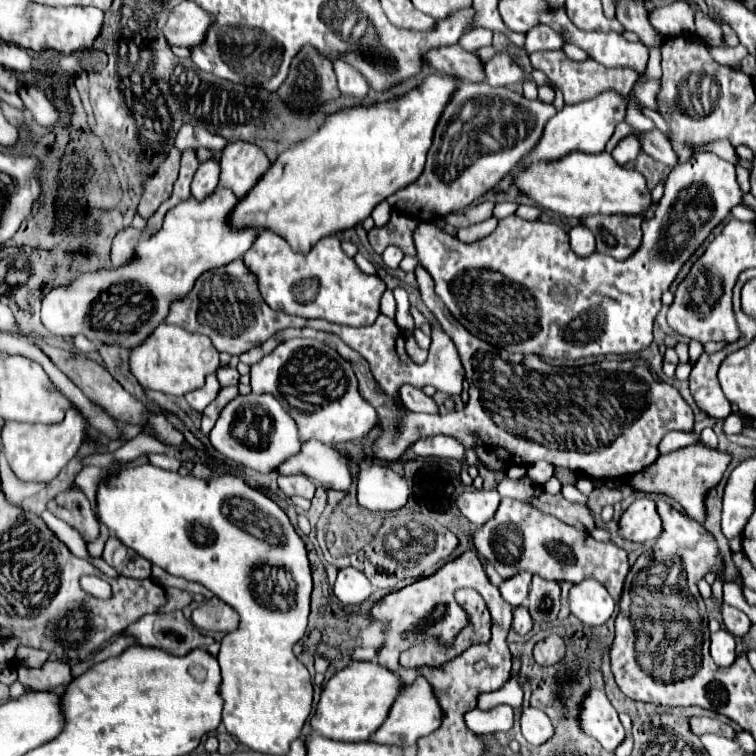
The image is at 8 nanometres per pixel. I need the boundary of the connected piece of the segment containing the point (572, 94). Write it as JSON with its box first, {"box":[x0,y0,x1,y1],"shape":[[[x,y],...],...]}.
{"box":[530,48,638,104],"shape":[[[562,48],[560,50],[532,52],[530,62],[536,70],[542,70],[562,90],[566,104],[576,104],[576,102],[590,100],[590,98],[598,96],[598,92],[604,92],[604,90],[616,90],[620,96],[630,94],[632,86],[638,80],[638,72],[634,72],[632,68],[606,68],[592,58],[584,60],[584,62],[576,62],[576,60],[568,58]]]}

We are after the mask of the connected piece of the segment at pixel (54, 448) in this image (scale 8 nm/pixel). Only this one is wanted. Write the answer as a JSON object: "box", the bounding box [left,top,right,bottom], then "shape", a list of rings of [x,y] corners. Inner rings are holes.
{"box":[2,410,86,482],"shape":[[[68,410],[60,424],[6,422],[2,428],[2,448],[12,472],[22,482],[50,482],[74,458],[86,432],[86,418],[78,410]]]}

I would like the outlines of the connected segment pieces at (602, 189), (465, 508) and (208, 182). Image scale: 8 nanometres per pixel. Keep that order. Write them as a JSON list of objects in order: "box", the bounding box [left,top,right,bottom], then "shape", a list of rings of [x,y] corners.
[{"box":[514,152,652,218],"shape":[[[572,152],[560,158],[558,162],[536,164],[516,172],[514,182],[538,206],[568,218],[582,218],[596,214],[638,216],[652,206],[652,194],[646,188],[646,178],[634,168],[620,166],[608,152],[600,154]]]},{"box":[456,490,500,526],"shape":[[[496,490],[492,492],[466,492],[462,496],[458,496],[456,500],[460,512],[476,526],[486,524],[486,520],[490,520],[494,516],[494,512],[498,510],[500,504],[500,494]]]},{"box":[190,160,220,200],"shape":[[[208,160],[204,164],[200,164],[200,168],[194,174],[190,192],[196,200],[204,200],[206,196],[210,196],[216,186],[218,186],[218,174],[220,174],[220,166],[218,160]]]}]

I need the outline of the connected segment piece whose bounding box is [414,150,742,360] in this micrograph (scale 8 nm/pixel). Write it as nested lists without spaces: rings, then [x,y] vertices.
[[[706,150],[696,152],[686,164],[674,168],[668,174],[656,216],[652,220],[644,220],[642,224],[642,246],[622,262],[600,252],[592,252],[590,256],[580,258],[572,252],[568,232],[564,232],[560,226],[522,220],[516,214],[500,220],[498,228],[490,236],[472,244],[460,242],[456,236],[450,236],[432,222],[418,224],[414,242],[418,250],[418,262],[434,278],[440,300],[448,306],[452,316],[460,320],[472,334],[480,336],[480,340],[504,350],[518,350],[524,354],[532,352],[540,358],[578,360],[598,354],[634,354],[642,352],[652,342],[652,324],[662,306],[662,292],[670,288],[680,266],[708,238],[714,226],[718,226],[730,214],[732,206],[740,204],[740,200],[742,190],[736,184],[734,164]]]

